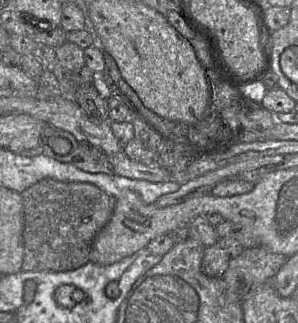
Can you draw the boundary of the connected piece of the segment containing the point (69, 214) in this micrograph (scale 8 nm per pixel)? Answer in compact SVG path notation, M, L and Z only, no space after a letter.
M45 178L20 193L24 212L22 272L67 272L90 262L92 242L107 224L116 198L95 185Z

